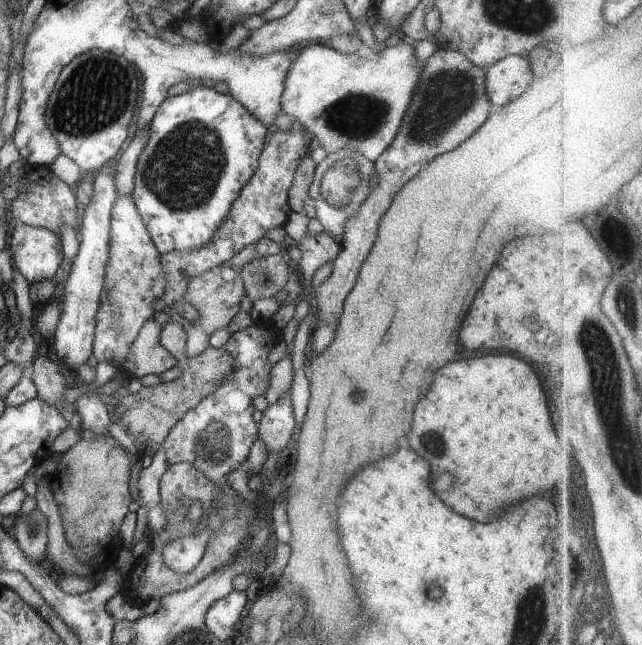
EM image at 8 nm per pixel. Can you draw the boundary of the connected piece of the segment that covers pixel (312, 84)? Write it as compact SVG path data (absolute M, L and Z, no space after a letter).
M403 39L397 46L386 46L379 53L373 52L366 58L358 53L343 54L326 44L312 42L299 49L296 62L292 62L288 70L280 104L281 112L302 122L308 135L324 146L328 154L337 152L343 155L344 151L346 155L362 156L375 163L392 144L402 126L422 68L424 60L418 61L415 44L408 39Z

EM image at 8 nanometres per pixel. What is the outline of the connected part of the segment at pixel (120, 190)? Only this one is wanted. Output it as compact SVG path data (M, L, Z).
M150 124L140 134L136 134L126 151L118 156L119 162L115 174L118 197L129 195L133 192L136 183L135 176L138 158L140 158L142 150L144 150L148 138L150 138Z

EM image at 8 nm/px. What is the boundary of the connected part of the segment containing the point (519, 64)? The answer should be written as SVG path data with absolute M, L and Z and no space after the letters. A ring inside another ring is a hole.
M506 56L485 71L486 94L495 109L506 106L526 91L534 77L526 57Z

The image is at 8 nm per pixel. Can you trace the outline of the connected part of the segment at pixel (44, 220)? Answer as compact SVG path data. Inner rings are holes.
M36 166L28 172L28 188L16 200L8 203L12 212L12 220L26 226L42 227L58 234L63 226L69 226L75 231L81 227L82 218L78 217L76 195L70 184L58 178L48 166Z

